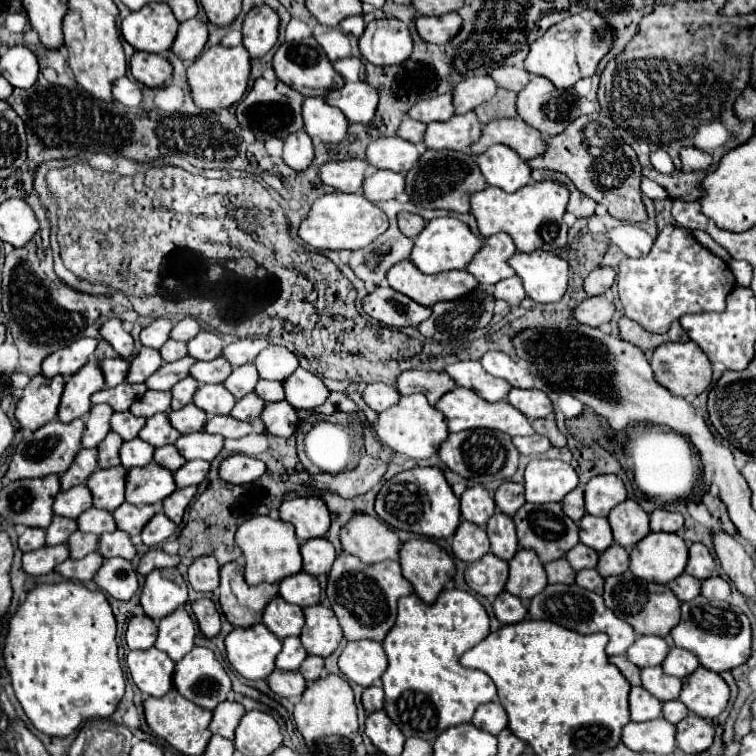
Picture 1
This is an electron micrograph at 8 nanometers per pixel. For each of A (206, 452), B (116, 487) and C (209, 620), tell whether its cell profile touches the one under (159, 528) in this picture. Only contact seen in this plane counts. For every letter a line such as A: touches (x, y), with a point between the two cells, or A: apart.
A: apart
B: apart
C: apart

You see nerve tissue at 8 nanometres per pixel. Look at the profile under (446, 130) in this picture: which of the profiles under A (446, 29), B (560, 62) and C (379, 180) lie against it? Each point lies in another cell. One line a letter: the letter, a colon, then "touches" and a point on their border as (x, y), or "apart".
A: apart
B: apart
C: apart

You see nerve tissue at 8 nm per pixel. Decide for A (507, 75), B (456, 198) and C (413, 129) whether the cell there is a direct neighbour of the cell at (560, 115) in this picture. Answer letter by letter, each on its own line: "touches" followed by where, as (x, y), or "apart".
A: touches (525, 84)
B: apart
C: apart

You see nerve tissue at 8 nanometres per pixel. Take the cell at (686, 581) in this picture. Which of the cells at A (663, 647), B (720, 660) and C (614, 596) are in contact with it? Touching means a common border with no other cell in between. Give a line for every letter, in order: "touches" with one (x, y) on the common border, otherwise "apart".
A: apart
B: touches (690, 600)
C: touches (673, 592)

